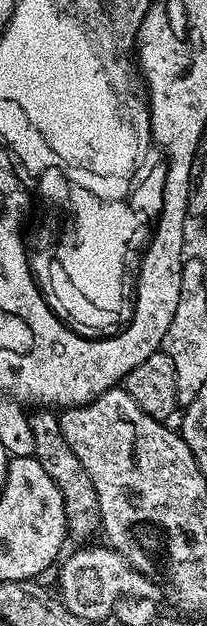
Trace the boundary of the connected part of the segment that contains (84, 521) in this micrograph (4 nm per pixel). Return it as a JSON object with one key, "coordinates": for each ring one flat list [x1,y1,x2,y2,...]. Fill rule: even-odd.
{"coordinates":[[37,407,32,411,34,413,30,412,28,419,31,427,31,439,35,439,33,456,43,465,44,470,55,481,55,486,59,487,59,491,62,492,63,507,68,521,68,532,73,537,74,535,77,537,89,537,93,532,98,532,101,529,99,495,95,495,95,483,91,483,91,475,87,475,87,471,83,471,83,463,79,463,79,455,75,455,75,451,71,451,71,443,67,443,67,438,63,435,60,416,49,407]]}

